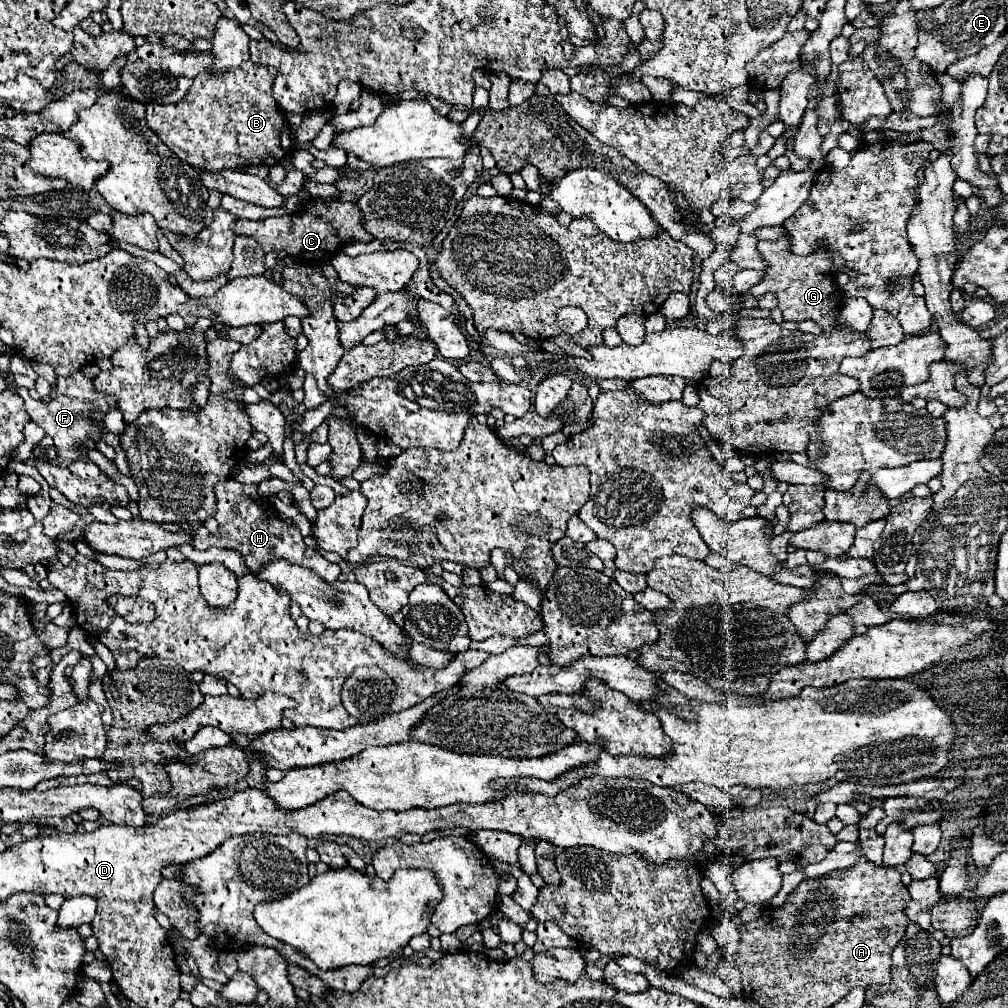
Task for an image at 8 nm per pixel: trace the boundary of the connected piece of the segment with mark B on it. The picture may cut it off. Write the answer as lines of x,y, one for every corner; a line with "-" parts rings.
243,62
235,70
227,70
223,78
209,78
207,72
199,74
193,80
191,90
185,94
183,100
175,104
147,104
145,120
157,136
163,140
171,152
175,152
181,160
191,162
193,166
207,166
207,170
221,170
221,168
245,168
245,166
275,166
291,156
295,142
293,132
285,114
279,112
279,106
273,98
273,82
275,82
275,68
273,66
255,66
251,62

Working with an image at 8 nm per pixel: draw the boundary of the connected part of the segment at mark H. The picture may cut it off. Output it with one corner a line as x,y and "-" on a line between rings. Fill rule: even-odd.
227,478
225,482
217,484
215,496
217,496
217,514
215,514
215,518
219,522
221,536
215,536
215,538
211,536
211,538
207,538
205,544
203,542
197,544
197,540
195,540
195,546
199,550
207,550
211,546
239,550
239,554
243,554
243,560
247,562
247,568
251,572
259,570
259,566
265,566
267,562
283,558
291,564
315,570
327,582
337,580
337,576
341,574
339,564
329,564
315,548
309,548
305,544
301,532
295,526
287,526
275,516
275,510
271,510
273,504
269,500
263,500
257,494
257,484
243,486
241,482
237,482
233,478
-
257,504
263,504
263,508
257,508

